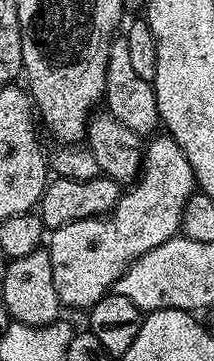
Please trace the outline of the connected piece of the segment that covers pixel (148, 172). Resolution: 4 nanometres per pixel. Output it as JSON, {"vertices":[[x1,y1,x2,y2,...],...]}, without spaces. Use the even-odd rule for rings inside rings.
{"vertices":[[158,137,145,143,141,174,109,214,64,224,49,235,52,280,63,307,75,306,85,311,96,305,113,291,122,273,144,252,152,252,152,248,181,231,184,208,196,193,192,164,188,164,188,156,184,156,174,138]]}

